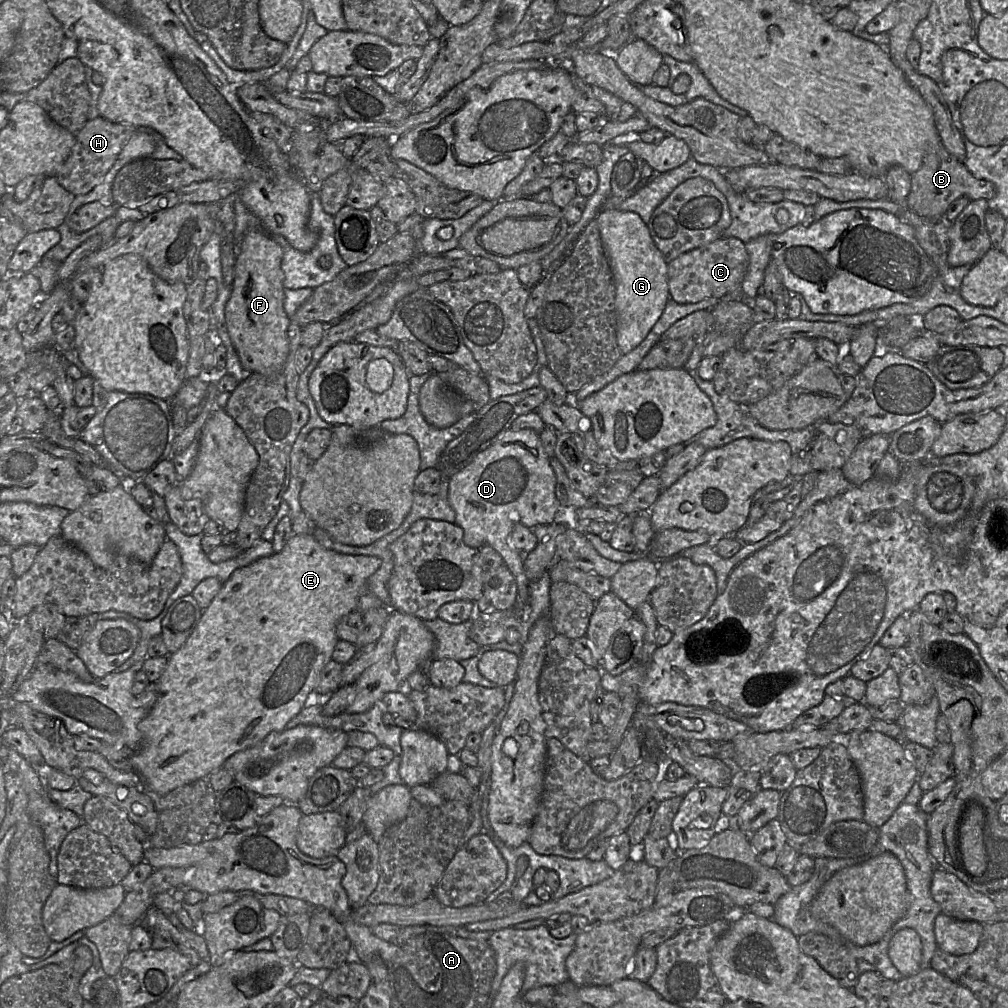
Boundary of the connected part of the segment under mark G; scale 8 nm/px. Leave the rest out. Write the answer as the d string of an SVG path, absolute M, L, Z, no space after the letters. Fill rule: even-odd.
M602 210L596 221L616 288L616 340L621 353L626 354L647 337L670 299L668 264L651 238L647 224L637 213Z

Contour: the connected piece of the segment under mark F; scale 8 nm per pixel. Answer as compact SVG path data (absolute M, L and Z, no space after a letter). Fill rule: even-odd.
M249 230L244 235L236 256L232 291L225 305L225 319L228 334L243 368L263 375L278 373L289 353L288 327L290 317L286 314L284 302L284 273L281 269L283 250L264 230Z

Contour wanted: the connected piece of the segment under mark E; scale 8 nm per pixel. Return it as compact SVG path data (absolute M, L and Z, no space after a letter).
M293 534L280 552L236 569L210 605L203 610L200 621L186 642L175 653L169 654L167 668L156 682L158 699L149 714L137 725L144 740L131 763L145 784L156 793L165 795L196 780L207 779L212 772L222 768L234 753L256 746L271 732L284 730L289 720L312 700L320 673L332 659L332 653L339 641L336 634L337 623L343 616L356 610L359 597L368 590L368 578L380 565L381 560L378 557L338 553L324 548L313 534Z

